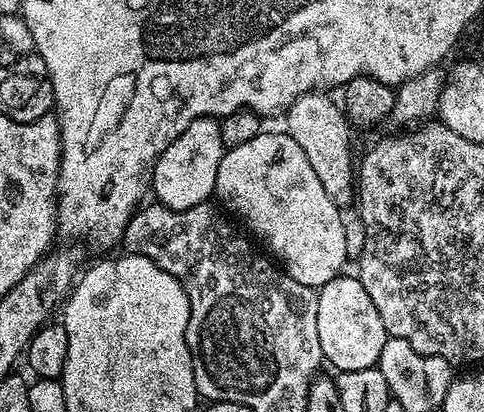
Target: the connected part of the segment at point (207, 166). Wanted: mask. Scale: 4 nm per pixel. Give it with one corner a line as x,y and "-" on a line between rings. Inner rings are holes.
218,118
198,119
190,123
185,133
181,133
155,163
155,172
151,174
154,198
170,211
184,211
208,202
215,194
217,165
221,165
224,150

